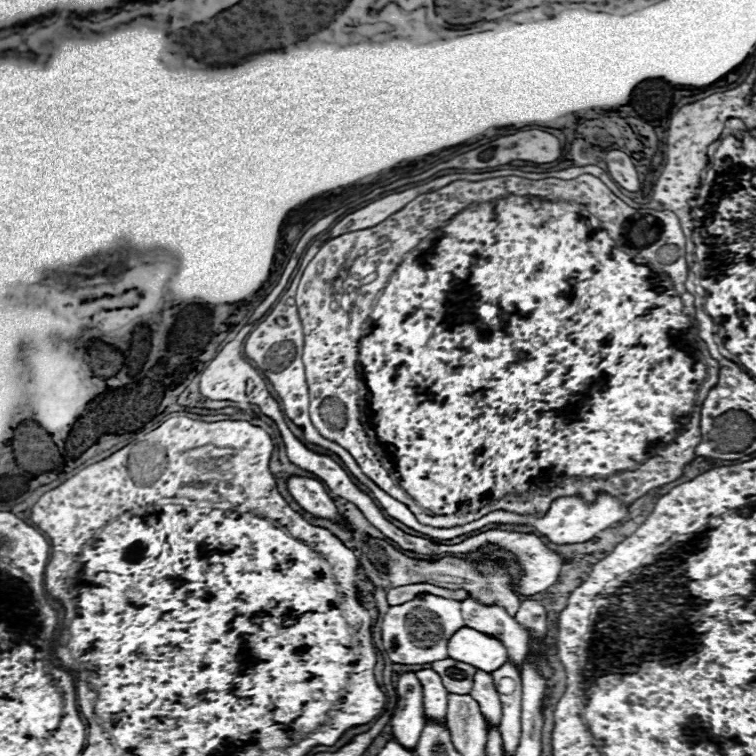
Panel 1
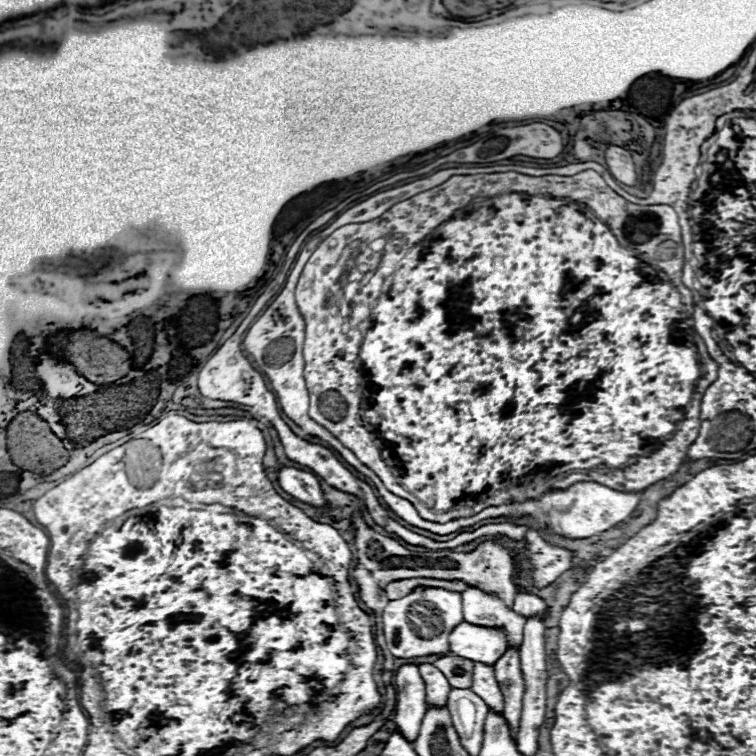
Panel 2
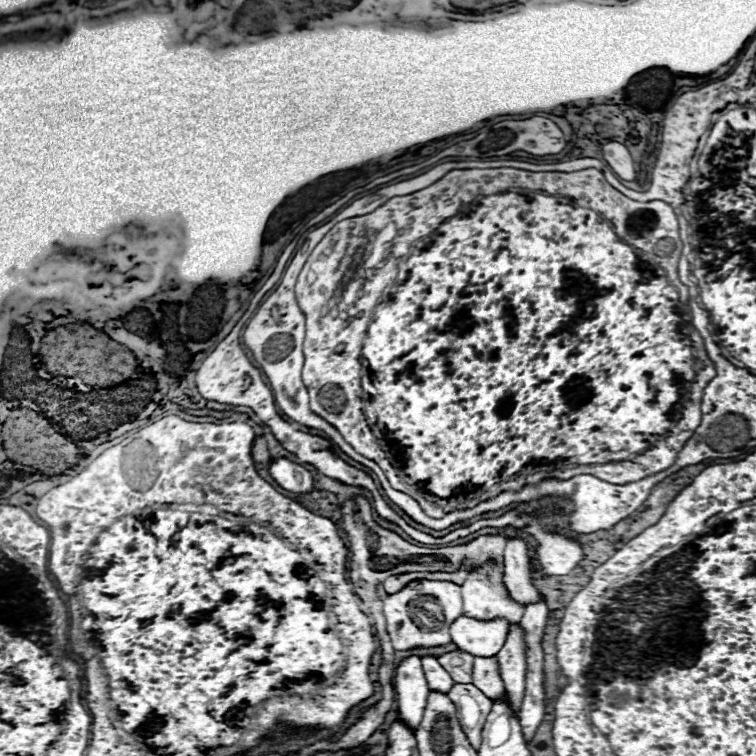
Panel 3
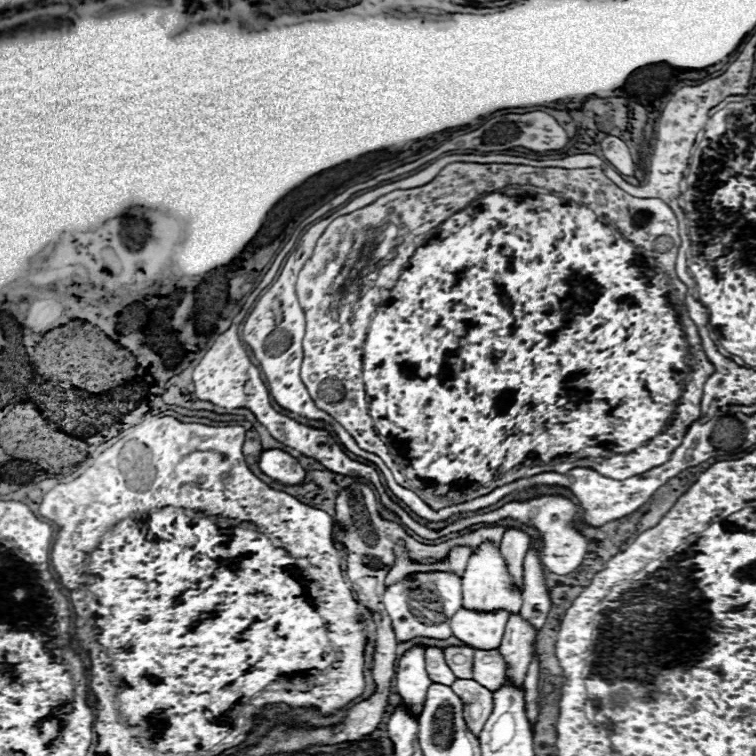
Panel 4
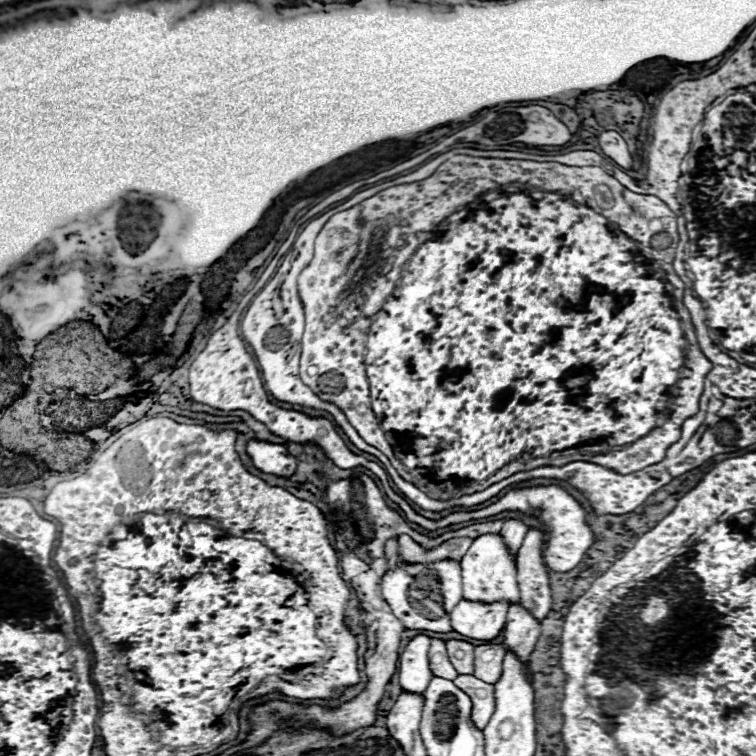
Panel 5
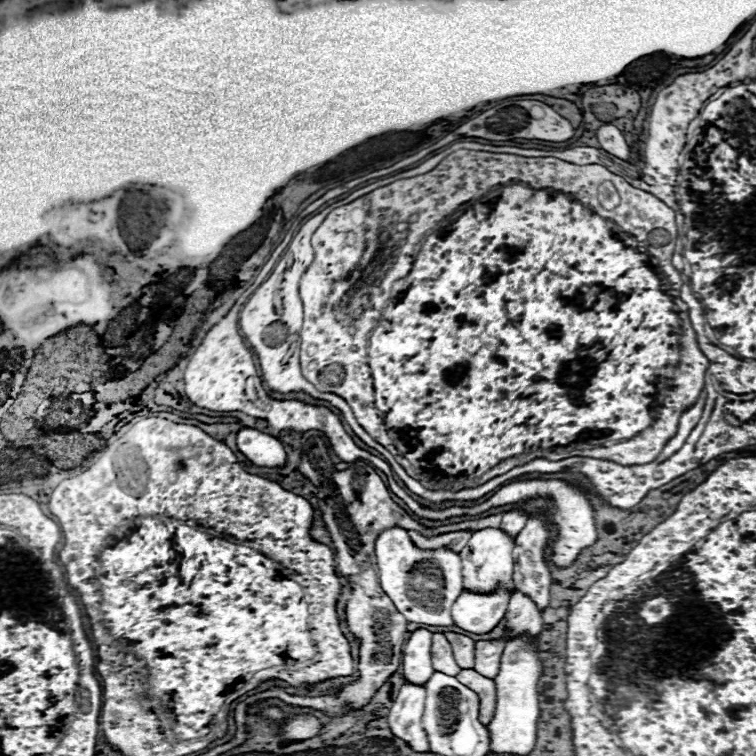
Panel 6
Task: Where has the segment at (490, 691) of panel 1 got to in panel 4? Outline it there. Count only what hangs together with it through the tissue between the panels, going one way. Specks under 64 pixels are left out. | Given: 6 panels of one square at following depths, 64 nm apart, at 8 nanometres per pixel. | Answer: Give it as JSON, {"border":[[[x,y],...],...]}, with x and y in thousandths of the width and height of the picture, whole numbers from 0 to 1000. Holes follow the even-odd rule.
{"border":[[[630,860],[627,862],[627,899],[646,913],[659,913],[669,902],[667,870],[661,860]]]}

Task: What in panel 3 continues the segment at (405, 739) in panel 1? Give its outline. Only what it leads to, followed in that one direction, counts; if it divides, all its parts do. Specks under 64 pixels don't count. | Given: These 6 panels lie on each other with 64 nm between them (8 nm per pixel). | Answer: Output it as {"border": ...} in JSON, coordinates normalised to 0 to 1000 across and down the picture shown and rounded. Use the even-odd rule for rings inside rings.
{"border":[[[548,865],[534,870],[526,878],[521,897],[521,915],[524,915],[529,950],[548,966],[558,952],[563,923],[566,923],[566,902],[561,897],[556,873],[558,870]]]}

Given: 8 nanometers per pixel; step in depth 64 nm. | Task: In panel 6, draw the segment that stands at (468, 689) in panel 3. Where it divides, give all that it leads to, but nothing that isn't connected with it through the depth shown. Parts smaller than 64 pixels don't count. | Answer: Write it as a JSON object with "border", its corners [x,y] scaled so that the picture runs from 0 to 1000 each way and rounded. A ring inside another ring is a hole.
{"border":[[[627,884],[608,886],[608,892],[603,897],[632,918],[632,923],[635,923],[635,955],[643,960],[648,955],[648,950],[653,944],[653,934],[656,934],[656,902],[651,897],[632,892]]]}

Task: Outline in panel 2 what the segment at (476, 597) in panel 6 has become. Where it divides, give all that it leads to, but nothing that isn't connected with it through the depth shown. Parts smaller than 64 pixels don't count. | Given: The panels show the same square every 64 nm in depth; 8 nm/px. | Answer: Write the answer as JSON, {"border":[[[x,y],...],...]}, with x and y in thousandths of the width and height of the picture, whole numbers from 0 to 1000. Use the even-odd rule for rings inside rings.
{"border":[[[608,823],[595,839],[595,862],[627,876],[653,878],[669,857],[672,852],[667,833],[648,833],[643,828],[622,828],[622,823]]]}

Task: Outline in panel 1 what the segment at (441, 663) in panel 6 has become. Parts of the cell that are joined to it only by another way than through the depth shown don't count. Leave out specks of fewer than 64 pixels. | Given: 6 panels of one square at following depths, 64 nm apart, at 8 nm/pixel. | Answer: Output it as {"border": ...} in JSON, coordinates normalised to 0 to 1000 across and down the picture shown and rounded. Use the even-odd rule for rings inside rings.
{"border":[[[571,884],[553,886],[553,899],[561,910],[561,944],[563,950],[590,950],[590,931],[593,931],[593,915],[585,905],[585,897]]]}

